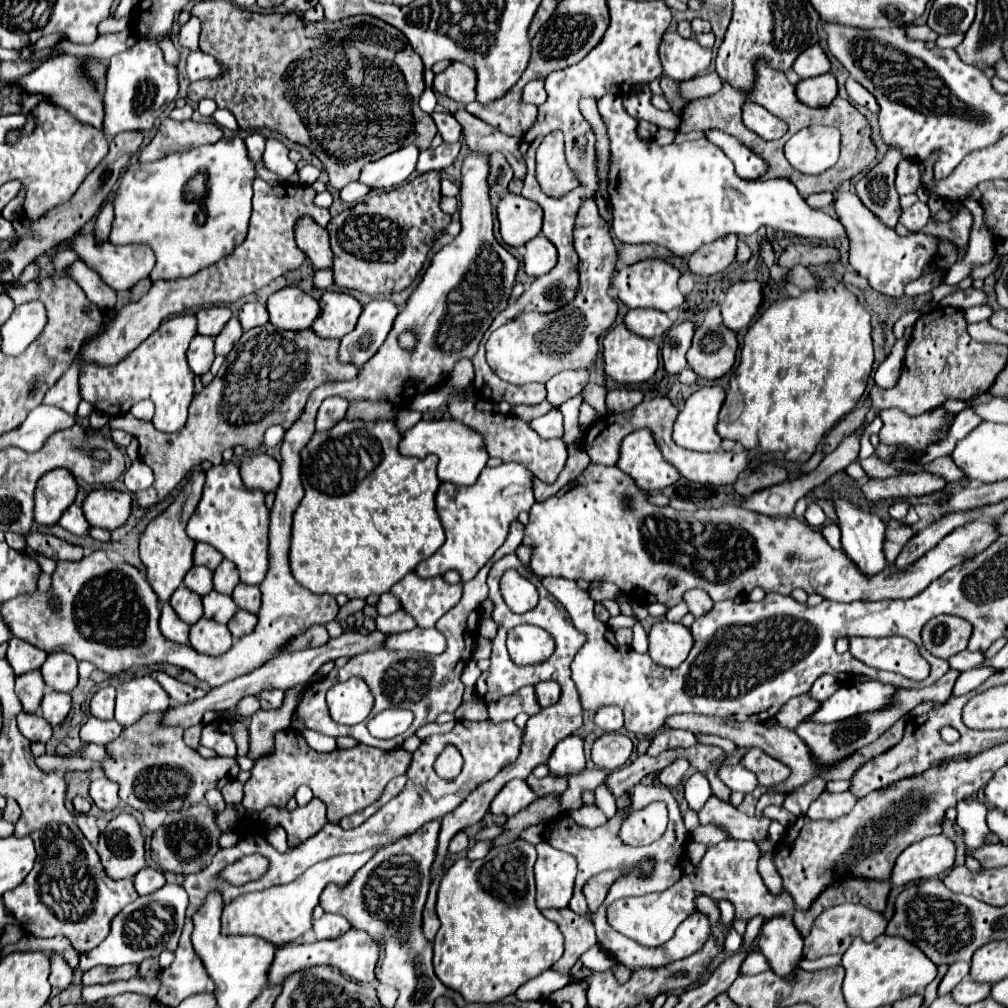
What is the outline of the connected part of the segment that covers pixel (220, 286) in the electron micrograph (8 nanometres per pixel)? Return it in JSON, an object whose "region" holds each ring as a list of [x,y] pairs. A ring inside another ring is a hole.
{"region":[[[254,180],[254,198],[252,198],[252,216],[250,216],[250,230],[246,240],[226,258],[220,262],[188,276],[188,278],[174,278],[174,280],[160,280],[154,282],[152,288],[144,298],[140,298],[134,304],[128,304],[120,308],[114,318],[110,320],[106,332],[98,336],[96,340],[82,346],[80,354],[76,356],[76,362],[62,374],[62,378],[48,390],[44,396],[44,404],[58,406],[66,410],[68,414],[76,414],[80,404],[80,368],[84,364],[98,364],[98,366],[114,366],[120,360],[124,360],[140,342],[144,342],[164,318],[172,314],[180,314],[192,306],[206,306],[206,304],[226,304],[236,302],[238,298],[244,298],[248,294],[254,294],[268,282],[276,280],[278,276],[296,270],[304,260],[304,252],[294,242],[294,224],[300,216],[308,214],[312,216],[320,226],[326,226],[330,220],[330,212],[326,208],[314,206],[316,192],[312,188],[302,186],[284,186],[286,194],[274,194],[274,190],[262,180]]]}

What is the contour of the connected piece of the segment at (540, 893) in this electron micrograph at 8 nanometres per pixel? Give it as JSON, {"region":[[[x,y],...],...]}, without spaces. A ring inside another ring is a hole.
{"region":[[[546,842],[538,844],[536,852],[536,906],[540,910],[566,908],[572,898],[576,860],[566,852],[552,850],[552,846]]]}

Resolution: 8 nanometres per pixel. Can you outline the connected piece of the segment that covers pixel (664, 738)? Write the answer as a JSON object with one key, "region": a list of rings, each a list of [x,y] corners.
{"region":[[[666,728],[662,730],[660,734],[656,734],[652,738],[652,744],[648,748],[648,754],[650,756],[658,756],[662,754],[664,750],[670,750],[670,748],[688,748],[688,746],[694,746],[696,744],[696,736],[688,730],[674,730],[674,728]]]}

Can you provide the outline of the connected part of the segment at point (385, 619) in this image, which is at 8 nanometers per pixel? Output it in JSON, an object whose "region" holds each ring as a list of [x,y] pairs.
{"region":[[[398,610],[398,612],[390,614],[390,616],[378,616],[376,624],[378,624],[378,630],[384,630],[386,634],[406,632],[406,630],[416,628],[416,620],[412,616],[408,616],[406,610]]]}

